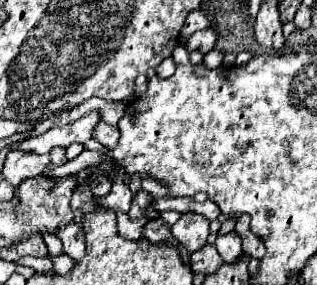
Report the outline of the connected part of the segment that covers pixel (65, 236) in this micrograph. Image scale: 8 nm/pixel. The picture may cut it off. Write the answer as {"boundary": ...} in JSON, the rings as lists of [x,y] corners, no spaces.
{"boundary":[[[75,222],[63,224],[57,230],[57,236],[63,242],[63,252],[67,256],[71,256],[73,260],[83,258],[83,230]]]}

